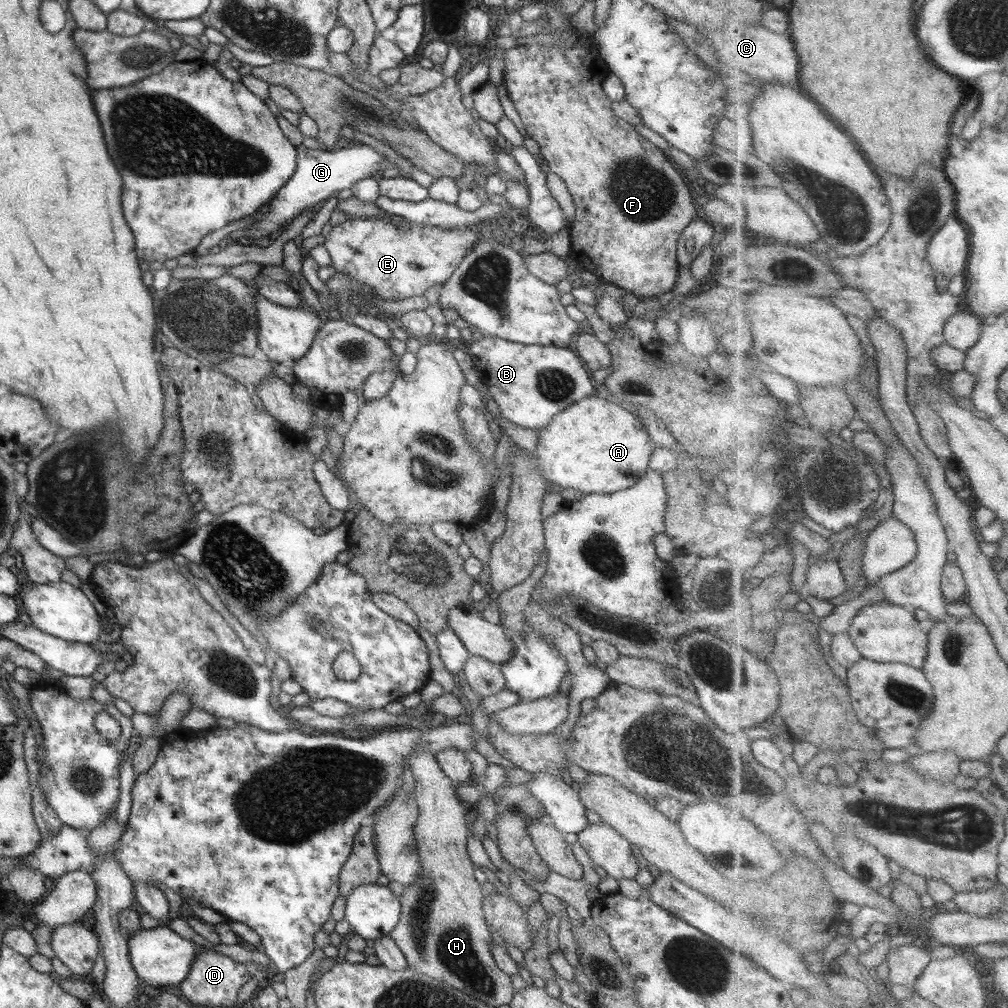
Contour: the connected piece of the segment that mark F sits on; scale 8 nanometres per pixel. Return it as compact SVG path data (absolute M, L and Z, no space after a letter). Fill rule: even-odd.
M566 24L558 28L556 34L562 43L546 46L544 44L524 44L516 45L504 52L504 77L503 85L506 87L508 98L516 108L520 120L526 129L526 136L536 140L540 146L540 154L548 162L549 170L555 172L567 185L570 194L573 196L574 205L576 205L576 216L570 224L570 238L572 238L571 257L575 259L584 270L596 275L598 279L604 282L610 282L618 288L622 288L627 293L632 293L640 298L660 297L665 293L671 292L678 280L679 264L677 261L677 243L685 230L695 219L697 219L698 210L694 205L694 198L690 195L690 190L684 182L680 172L672 166L665 151L656 147L651 141L642 137L633 124L622 120L614 114L612 110L613 100L604 93L602 89L602 80L610 74L610 67L600 59L598 47L592 36L585 37L578 35L574 27Z

